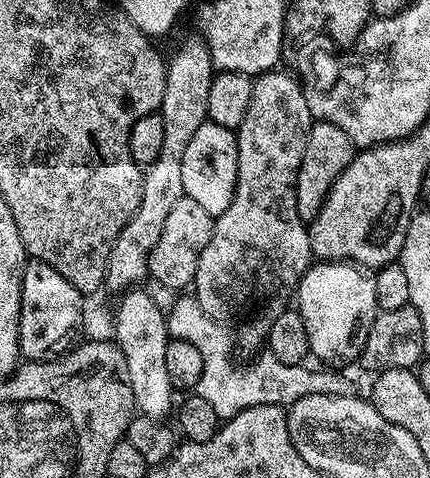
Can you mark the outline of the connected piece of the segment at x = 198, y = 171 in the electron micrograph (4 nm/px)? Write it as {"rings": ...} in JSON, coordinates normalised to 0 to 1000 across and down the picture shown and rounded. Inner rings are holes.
{"rings":[[[495,255],[467,262],[440,303],[430,303],[430,337],[421,337],[421,387],[426,406],[437,416],[458,421],[477,446],[505,454],[533,437],[551,387],[551,295],[549,276],[533,266],[516,266]]]}

